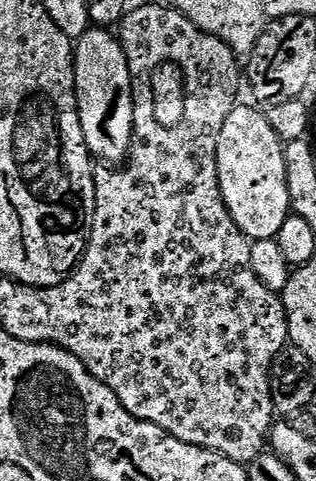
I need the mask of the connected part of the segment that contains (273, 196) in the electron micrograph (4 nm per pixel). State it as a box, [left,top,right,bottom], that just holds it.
[227,106,291,241]

